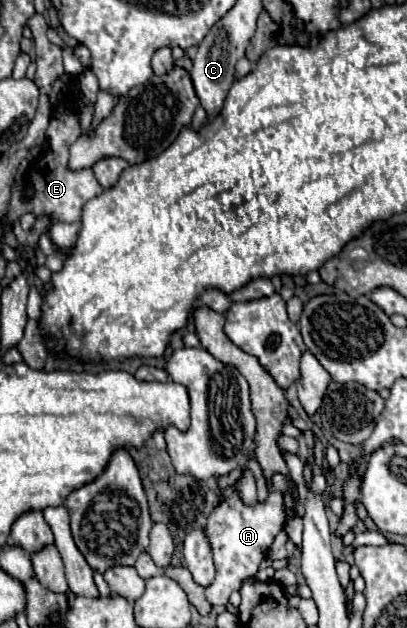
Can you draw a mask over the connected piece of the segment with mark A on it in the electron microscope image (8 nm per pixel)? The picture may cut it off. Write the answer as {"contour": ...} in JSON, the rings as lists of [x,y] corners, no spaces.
{"contour":[[[275,473],[267,481],[267,491],[269,497],[267,501],[257,505],[245,505],[239,497],[239,493],[233,493],[225,497],[217,507],[207,517],[205,525],[205,535],[209,537],[213,561],[215,561],[215,579],[209,587],[205,587],[205,597],[207,601],[213,601],[213,605],[227,605],[229,595],[241,587],[241,581],[245,577],[251,577],[257,573],[261,559],[267,557],[269,545],[273,543],[275,535],[285,527],[287,521],[287,509],[285,509],[285,493],[293,491],[293,509],[299,503],[299,493],[297,493],[297,483],[291,479],[291,475]]]}

